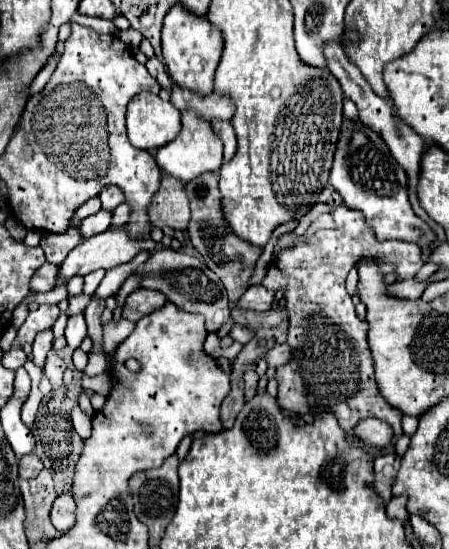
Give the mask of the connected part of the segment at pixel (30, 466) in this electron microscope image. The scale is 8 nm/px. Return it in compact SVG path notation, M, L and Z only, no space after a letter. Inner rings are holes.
M27 454L19 460L19 476L25 480L35 478L43 470L43 462L39 460L37 454Z

